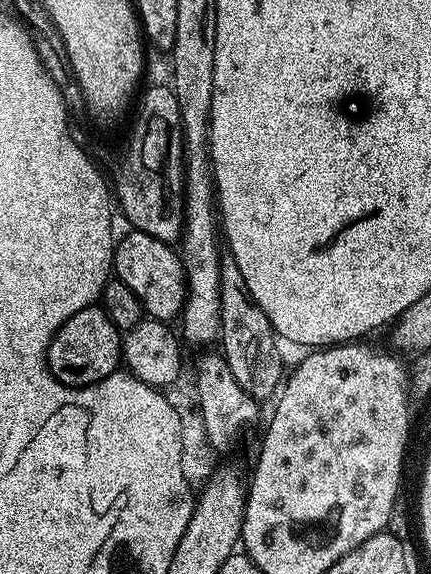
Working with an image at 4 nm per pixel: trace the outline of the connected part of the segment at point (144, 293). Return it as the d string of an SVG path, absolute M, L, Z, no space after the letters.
M130 231L122 242L112 249L114 259L113 276L123 281L135 295L147 318L156 321L173 322L181 314L186 297L186 274L182 271L182 259L174 253L167 242L147 233Z

